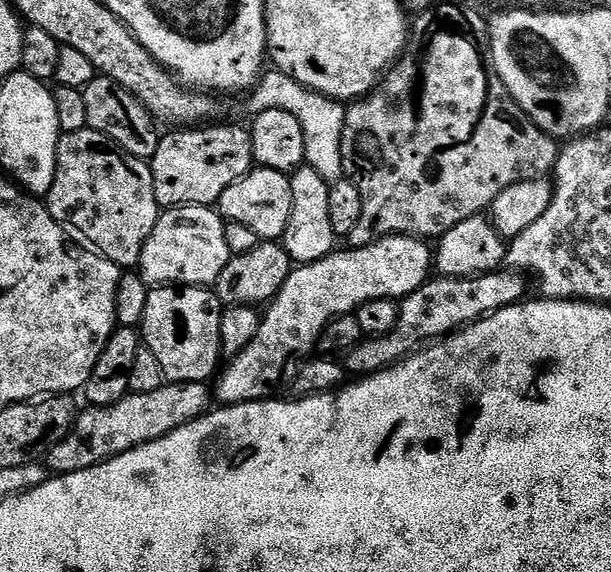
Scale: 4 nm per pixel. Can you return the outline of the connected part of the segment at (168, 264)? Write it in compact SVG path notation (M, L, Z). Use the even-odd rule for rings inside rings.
M208 206L161 211L154 234L146 238L138 273L149 286L212 286L226 270L232 251L226 246L225 221Z

